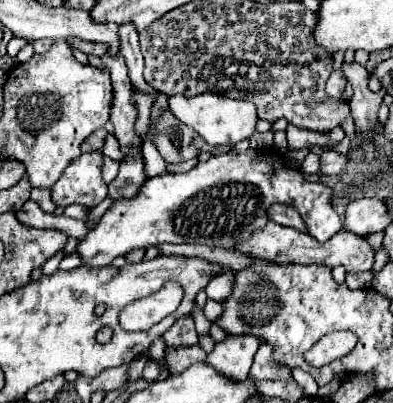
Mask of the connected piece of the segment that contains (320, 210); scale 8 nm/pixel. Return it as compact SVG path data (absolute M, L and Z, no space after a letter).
M247 149L245 153L213 155L187 173L165 173L147 179L135 199L119 199L101 217L99 225L77 245L81 263L105 267L131 249L147 249L157 243L191 243L233 249L239 241L267 225L267 209L275 203L293 206L307 223L309 235L327 241L343 229L333 205L333 189L305 181L297 167L287 167L281 153Z

